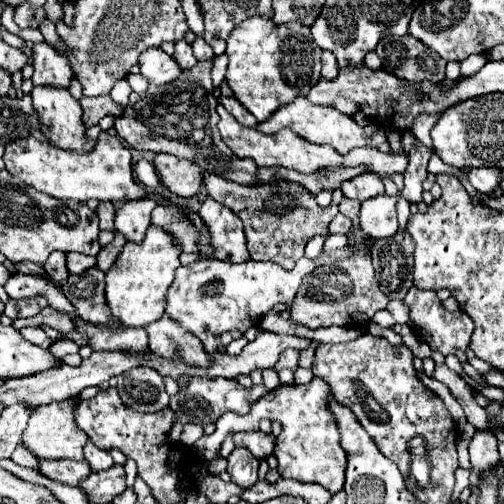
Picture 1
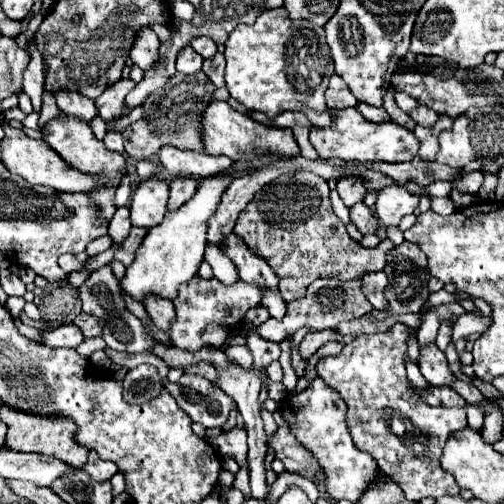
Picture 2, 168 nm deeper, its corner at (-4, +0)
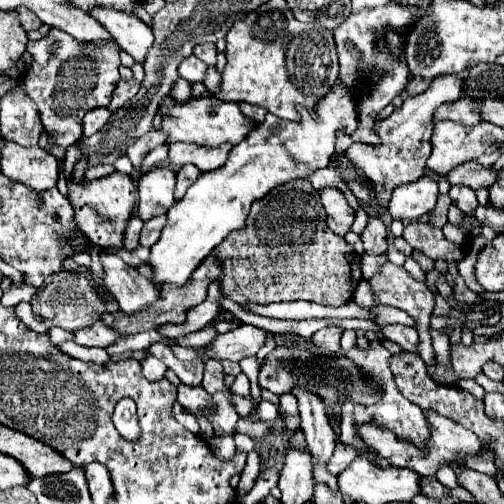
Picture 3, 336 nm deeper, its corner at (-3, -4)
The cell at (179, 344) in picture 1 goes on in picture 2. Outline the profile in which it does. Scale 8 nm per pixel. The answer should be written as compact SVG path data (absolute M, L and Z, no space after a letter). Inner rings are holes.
M149 296L143 306L145 306L145 310L149 312L153 324L155 324L161 332L169 334L171 322L173 322L173 308L175 308L173 302L169 302L169 300L165 300L165 298Z

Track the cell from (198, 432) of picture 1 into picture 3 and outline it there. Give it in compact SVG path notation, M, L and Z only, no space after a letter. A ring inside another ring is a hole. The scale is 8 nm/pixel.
M174 404L174 416L176 416L176 420L178 420L186 430L198 434L198 422L196 422L196 418L194 418L192 414L186 414L180 404L178 404L178 406Z

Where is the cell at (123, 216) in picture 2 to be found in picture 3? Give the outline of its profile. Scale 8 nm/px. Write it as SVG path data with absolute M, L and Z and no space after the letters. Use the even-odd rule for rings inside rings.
M136 216L130 218L128 228L126 228L126 236L124 236L124 248L126 250L136 250L138 248L138 244L140 244L138 240L140 240L142 226L144 226L144 222L140 218L136 218Z

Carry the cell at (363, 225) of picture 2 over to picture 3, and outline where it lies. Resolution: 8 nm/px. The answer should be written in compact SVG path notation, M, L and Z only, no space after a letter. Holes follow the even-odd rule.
M368 218L368 226L362 234L366 254L372 254L372 256L386 254L388 252L386 238L388 238L388 232L386 232L386 226L382 224L382 220L380 218Z

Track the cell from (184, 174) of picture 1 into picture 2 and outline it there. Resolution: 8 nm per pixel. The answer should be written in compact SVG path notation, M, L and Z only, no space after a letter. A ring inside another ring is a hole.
M165 146L159 150L159 162L171 176L189 176L189 178L211 178L229 170L233 162L223 156L209 156L191 150L177 150L173 146Z

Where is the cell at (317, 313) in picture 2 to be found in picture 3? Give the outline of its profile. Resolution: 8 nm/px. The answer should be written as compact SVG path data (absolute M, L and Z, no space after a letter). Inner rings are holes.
M242 324L226 334L218 334L208 346L206 352L200 356L202 362L208 360L232 360L240 362L246 356L256 354L268 338L266 330L260 330L250 324Z

